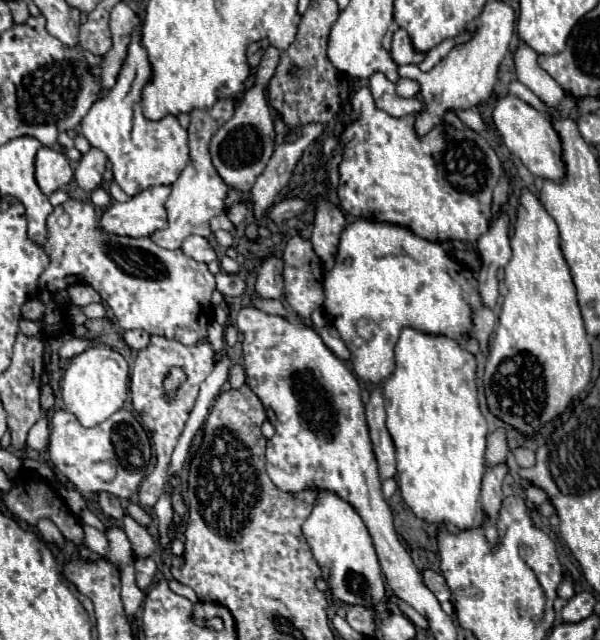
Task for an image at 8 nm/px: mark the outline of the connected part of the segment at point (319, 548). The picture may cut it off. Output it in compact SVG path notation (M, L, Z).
M319 491L317 503L303 525L303 533L335 599L365 607L375 607L385 599L383 573L373 549L371 535L359 513L347 501L343 501L333 491Z

